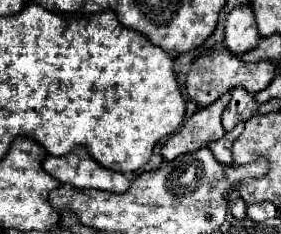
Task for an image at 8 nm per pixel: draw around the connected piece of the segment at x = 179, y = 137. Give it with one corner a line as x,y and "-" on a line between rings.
225,93
209,107
203,107
195,115
191,115
183,123
183,127
165,141
161,155
167,161
173,161
177,155
183,155
187,151
197,151
201,147
207,147
211,141
221,139
225,135
225,129
221,125
221,113
227,107
229,97
231,95

